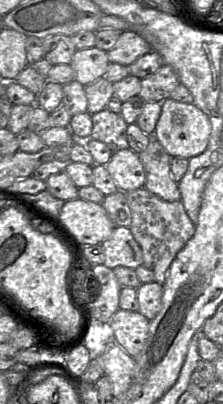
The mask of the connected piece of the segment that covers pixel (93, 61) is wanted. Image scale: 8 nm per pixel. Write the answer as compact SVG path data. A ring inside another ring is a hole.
M95 46L76 50L70 62L74 80L83 86L104 77L108 64L107 52Z

